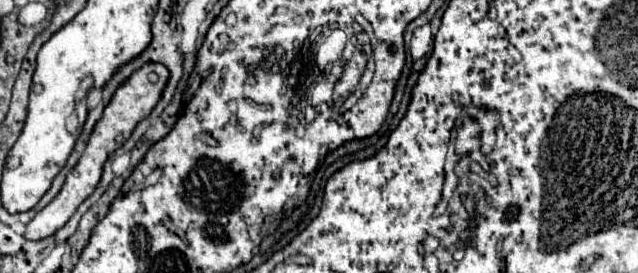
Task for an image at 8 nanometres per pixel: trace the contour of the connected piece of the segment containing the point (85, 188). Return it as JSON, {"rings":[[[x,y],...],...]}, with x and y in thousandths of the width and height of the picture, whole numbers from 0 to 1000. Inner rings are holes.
{"rings":[[[230,231],[230,245],[221,245],[218,260],[212,260],[212,275],[205,275],[205,289],[199,289],[199,304],[193,304],[193,319],[187,319],[187,333],[180,333],[174,377],[165,392],[165,421],[161,436],[149,458],[136,546],[130,560],[130,575],[124,582],[124,597],[118,604],[118,619],[105,641],[105,663],[99,678],[99,692],[92,700],[92,714],[67,766],[55,788],[55,802],[42,824],[39,868],[61,883],[71,868],[80,868],[86,846],[92,846],[108,802],[111,788],[121,773],[121,758],[152,692],[158,641],[161,641],[161,597],[171,582],[171,568],[187,546],[193,531],[193,516],[199,516],[208,487],[208,473],[215,465],[215,451],[221,436],[227,436],[230,421],[237,421],[237,407],[243,399],[243,385],[249,377],[255,326],[265,297],[265,260],[262,245],[255,245],[252,231]]]}

